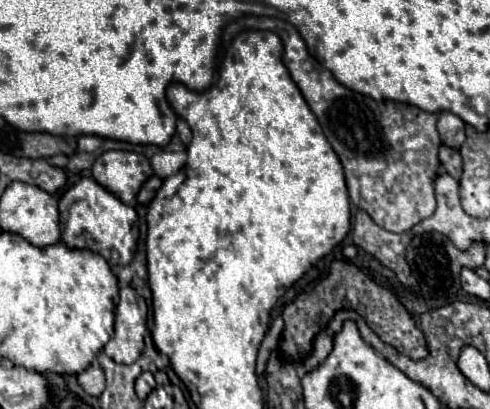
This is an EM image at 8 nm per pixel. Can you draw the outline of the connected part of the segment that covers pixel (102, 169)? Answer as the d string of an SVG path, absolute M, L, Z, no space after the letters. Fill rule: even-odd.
M109 150L103 152L93 168L91 174L101 186L107 190L113 190L117 198L121 198L125 204L133 204L139 188L149 178L141 166L141 158L135 152L123 152L123 150Z

